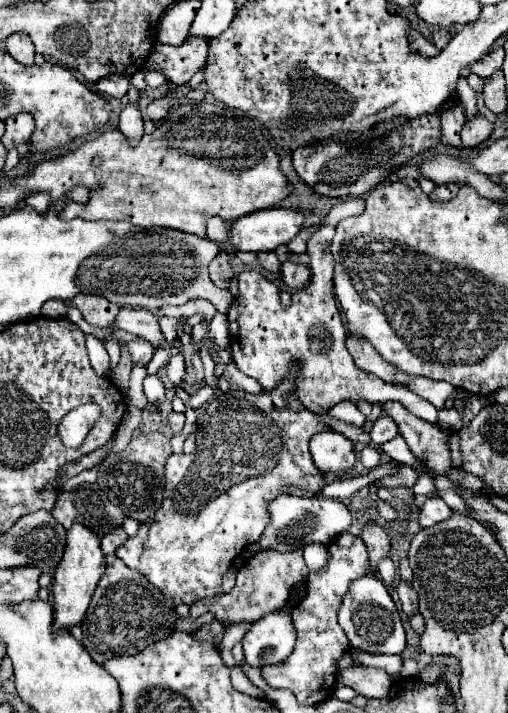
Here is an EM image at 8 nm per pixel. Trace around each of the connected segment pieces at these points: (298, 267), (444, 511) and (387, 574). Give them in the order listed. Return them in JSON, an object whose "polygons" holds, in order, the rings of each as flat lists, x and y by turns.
{"polygons":[[[284,262,282,264,282,282,288,290,300,290,304,288,312,278,312,270,306,264,298,262]],[[428,498,428,500,424,500,424,504,420,508,418,522,422,528,428,528,442,520,448,520,450,516,452,516,452,510,448,508,448,504,442,498]],[[386,556,384,560,380,560,380,564,376,566,376,570,378,570,378,576,382,576,382,580,386,582,386,584,392,584,394,582,394,574,396,574,396,570,394,570,394,564,392,564,392,560]]]}

